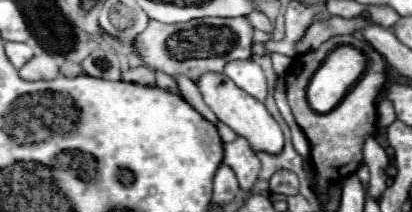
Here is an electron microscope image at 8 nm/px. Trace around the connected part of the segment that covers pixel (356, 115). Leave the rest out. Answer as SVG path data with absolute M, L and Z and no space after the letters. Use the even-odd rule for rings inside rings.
M347 34L347 36L333 36L329 38L327 42L323 42L323 46L311 50L311 52L305 52L305 54L299 54L297 58L293 58L293 64L291 64L293 70L289 70L289 74L285 76L285 84L287 84L287 100L289 100L289 106L293 110L293 116L297 120L297 124L301 126L301 130L305 132L309 144L311 144L311 160L315 164L315 184L317 184L317 190L321 194L327 192L327 182L333 182L333 180L341 180L341 178L347 178L349 174L353 174L361 162L363 162L363 140L369 132L375 130L375 122L377 122L377 112L375 112L375 100L377 100L377 94L383 90L383 84L387 80L387 64L383 60L383 56L379 52L375 52L367 42L363 40L357 40L355 36ZM343 44L349 44L349 46L355 46L357 50L365 52L367 56L367 62L371 62L365 72L361 74L359 82L349 90L347 98L341 100L339 106L335 106L331 112L327 114L319 114L315 112L309 104L307 104L307 98L305 98L305 90L307 90L307 84L311 80L311 76L315 74L315 70L323 64L323 60L329 56L329 52L333 52L335 48L343 46Z

